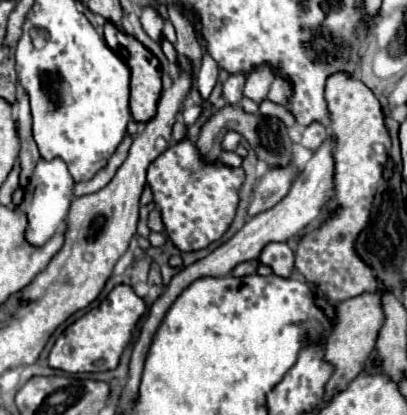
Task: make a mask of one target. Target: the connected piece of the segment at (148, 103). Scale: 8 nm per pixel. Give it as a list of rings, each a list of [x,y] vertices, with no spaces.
[[[111,22],[105,24],[105,42],[111,50],[119,52],[119,56],[123,56],[123,60],[127,62],[130,75],[130,112],[133,114],[135,122],[147,122],[149,118],[153,118],[155,110],[157,110],[157,100],[161,96],[161,70],[159,70],[159,60],[141,44],[137,42],[133,36],[127,36],[125,32],[121,32],[117,26],[113,26]]]

